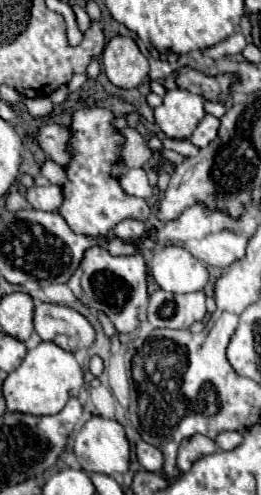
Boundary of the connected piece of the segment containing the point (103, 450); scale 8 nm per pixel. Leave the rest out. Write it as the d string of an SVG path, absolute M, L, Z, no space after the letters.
M93 415L89 421L85 421L81 425L81 429L77 431L77 435L75 435L73 451L75 451L83 471L87 471L87 473L115 475L115 473L127 473L127 469L129 469L131 447L129 447L123 425L119 421L115 421L115 419Z

